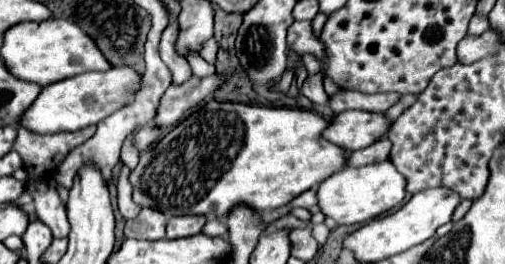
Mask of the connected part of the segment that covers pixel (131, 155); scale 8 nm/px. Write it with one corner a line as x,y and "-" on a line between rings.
138,127
138,129
134,129
128,137
126,137
126,141
124,141
124,145
122,145
122,161
130,167
130,169
134,169
134,165
138,163
138,149
132,145
132,141
134,141
134,135
140,131
142,127

